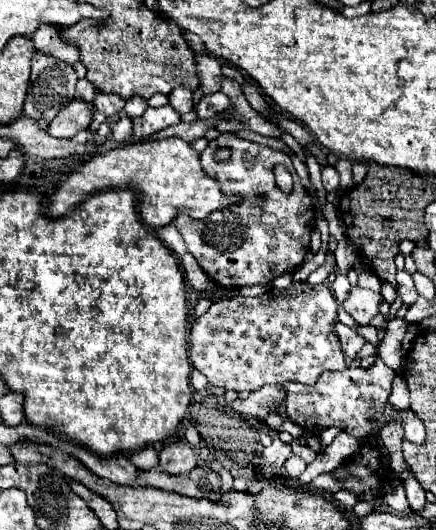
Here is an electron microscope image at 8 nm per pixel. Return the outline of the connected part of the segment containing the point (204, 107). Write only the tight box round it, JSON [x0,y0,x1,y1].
[196,92,228,120]

